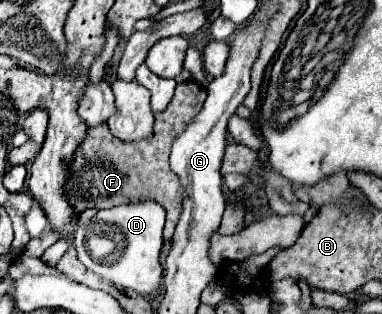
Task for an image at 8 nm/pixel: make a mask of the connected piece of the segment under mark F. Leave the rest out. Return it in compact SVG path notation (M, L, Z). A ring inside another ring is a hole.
M196 81L178 83L174 89L174 97L164 109L164 113L154 115L156 121L152 133L132 143L124 143L112 137L112 133L104 123L88 127L88 133L80 149L76 149L76 157L72 159L72 165L68 169L68 181L64 185L64 193L68 193L68 203L72 205L74 213L80 213L88 207L110 209L132 201L156 201L166 209L164 241L168 243L182 209L182 185L168 165L170 143L188 125L188 121L192 121L192 117L202 109L204 99L206 99L206 89Z

